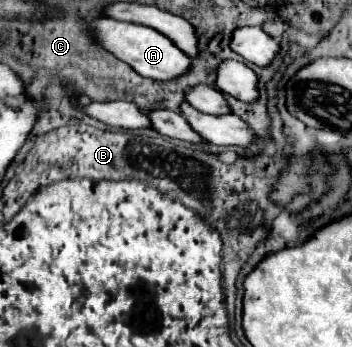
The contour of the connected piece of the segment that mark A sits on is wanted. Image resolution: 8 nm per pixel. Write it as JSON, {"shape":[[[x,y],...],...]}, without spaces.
{"shape":[[[101,17],[93,21],[93,29],[95,29],[97,41],[107,51],[117,55],[117,59],[129,63],[143,77],[149,77],[155,81],[171,81],[191,71],[191,59],[171,39],[167,39],[159,31],[151,31],[151,27],[141,27],[135,23],[121,23],[111,17]]]}

